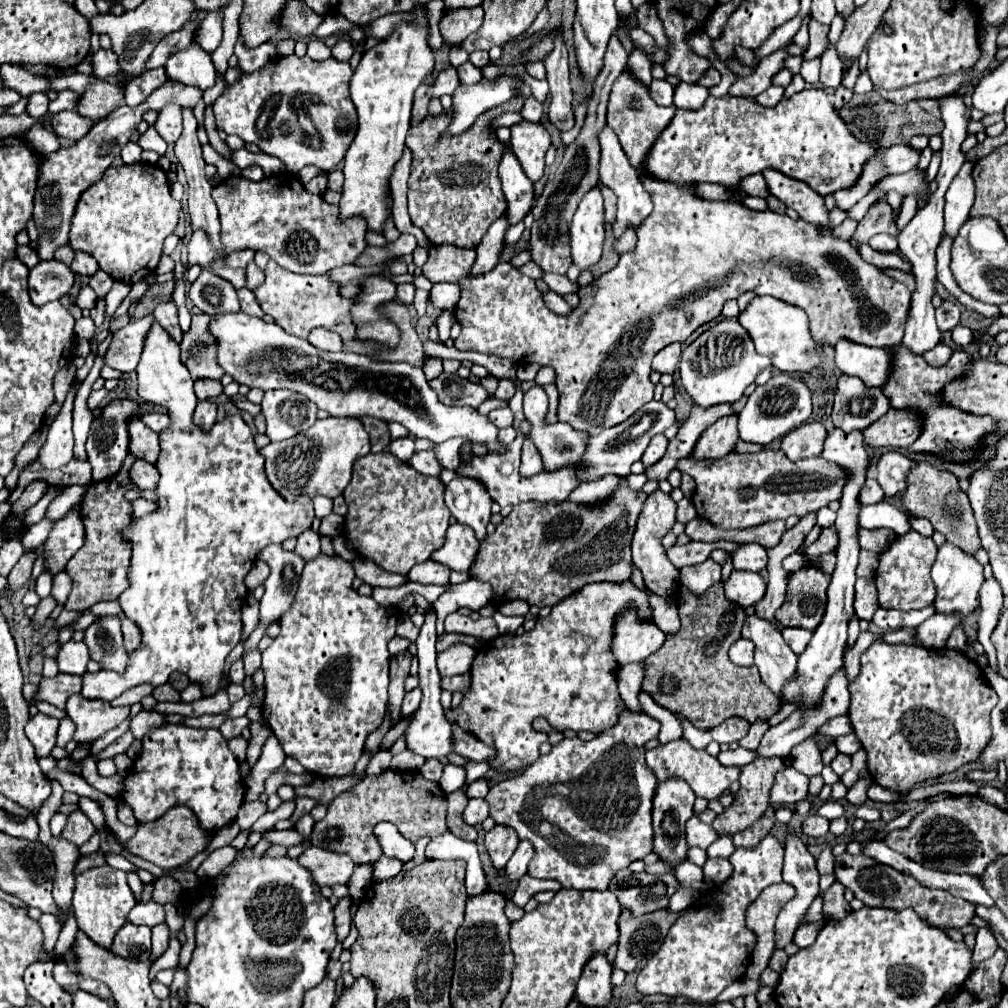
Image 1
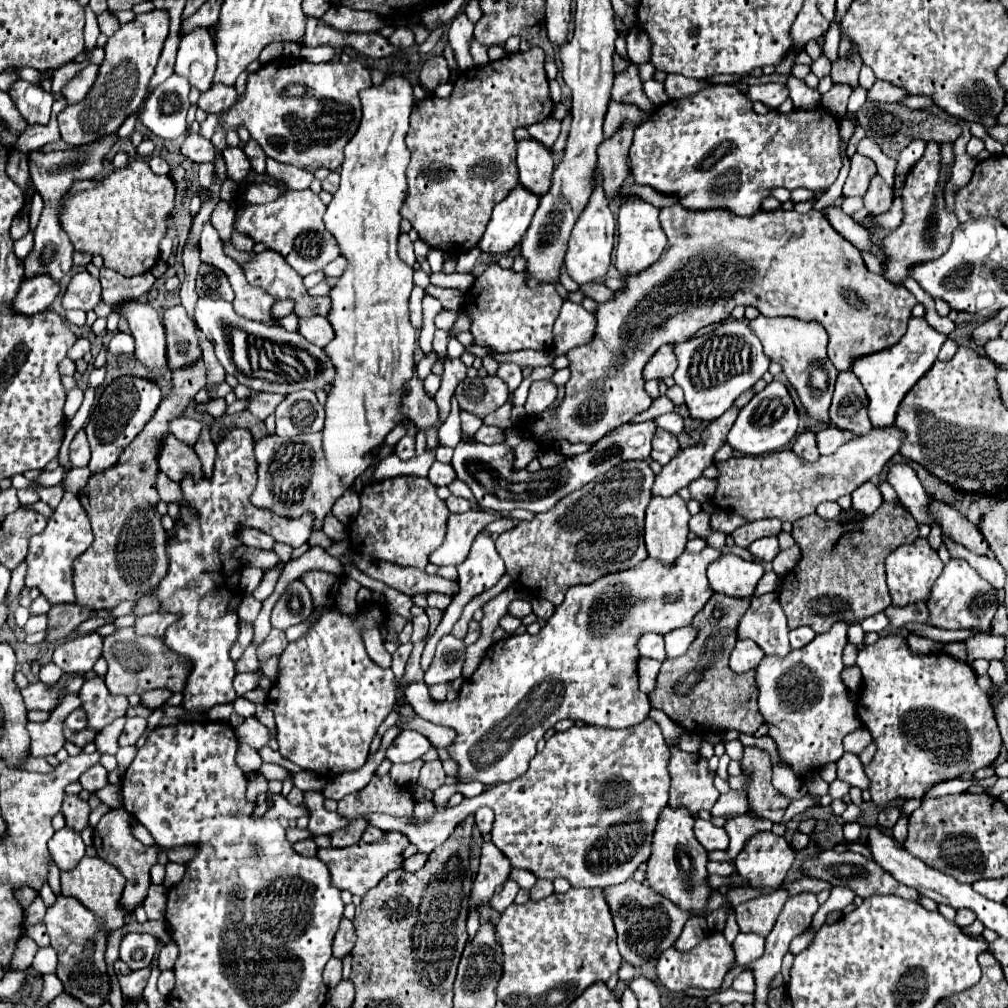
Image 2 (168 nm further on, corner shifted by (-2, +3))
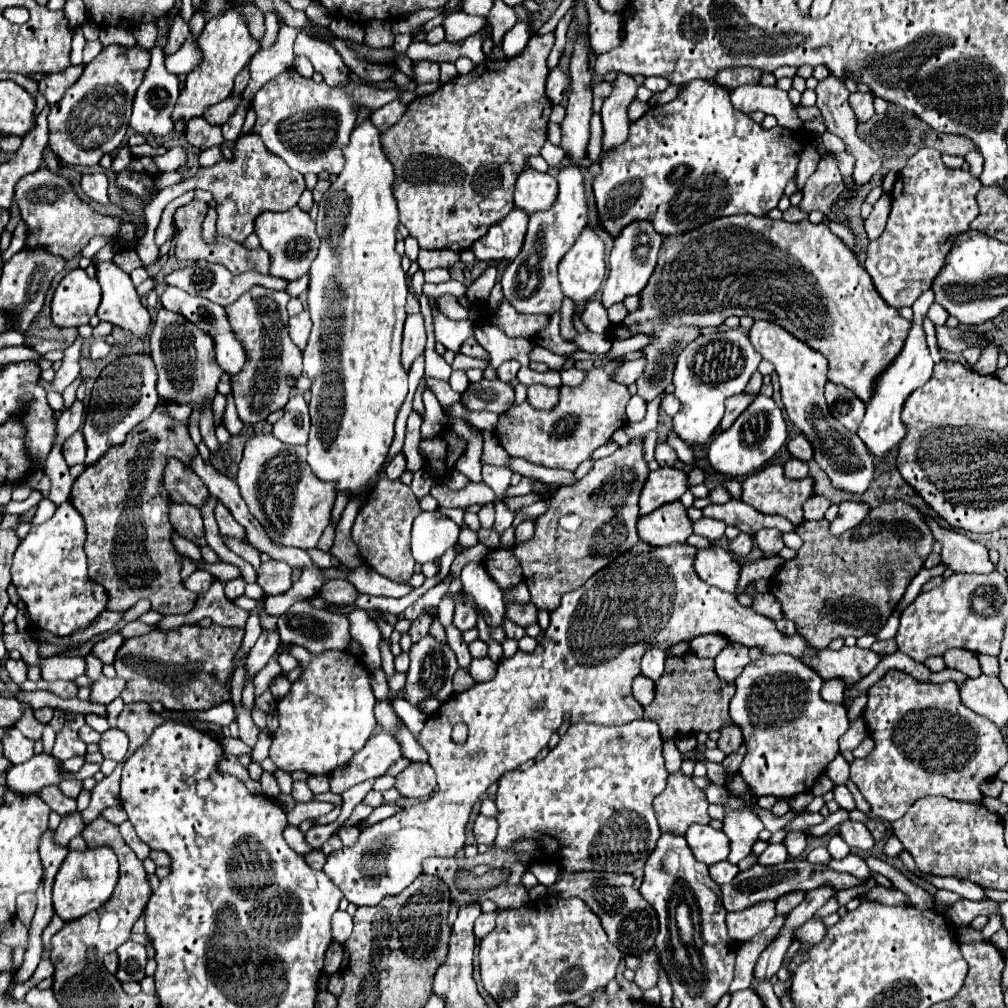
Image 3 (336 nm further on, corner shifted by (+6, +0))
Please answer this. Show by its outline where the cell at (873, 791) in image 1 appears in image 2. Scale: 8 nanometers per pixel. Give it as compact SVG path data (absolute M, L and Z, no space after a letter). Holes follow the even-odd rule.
M845 753L839 761L837 761L837 779L849 783L849 785L855 785L859 789L869 789L869 779L865 777L865 771L863 771L863 765L859 761L857 755L853 753Z

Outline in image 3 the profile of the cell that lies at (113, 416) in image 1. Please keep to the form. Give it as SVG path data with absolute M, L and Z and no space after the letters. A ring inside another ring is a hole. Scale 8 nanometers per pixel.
M127 354L113 360L101 370L93 386L87 420L83 426L87 442L87 458L85 458L87 466L95 464L95 460L99 460L99 456L107 452L111 446L121 444L127 432L155 410L155 406L159 404L155 382L157 382L157 370L149 354Z

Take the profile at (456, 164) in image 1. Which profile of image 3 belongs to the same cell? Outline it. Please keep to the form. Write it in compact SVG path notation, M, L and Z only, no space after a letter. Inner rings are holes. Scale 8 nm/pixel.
M545 34L545 36L531 36L529 44L525 46L525 50L515 56L515 58L505 58L505 60L485 60L481 64L475 66L473 72L469 72L467 76L457 76L455 80L443 84L437 92L427 94L427 96L417 96L405 116L383 134L383 150L387 152L389 162L395 168L395 184L393 184L393 196L399 208L399 222L409 230L411 236L415 236L419 240L419 246L425 250L453 250L453 252L463 252L469 250L473 242L477 242L495 222L499 222L501 218L505 218L513 208L513 188L515 188L515 180L517 176L527 168L529 158L537 156L543 148L543 144L547 142L547 122L549 122L549 114L551 114L551 102L545 94L545 80L549 74L547 68L547 58L549 52L555 44L555 34Z

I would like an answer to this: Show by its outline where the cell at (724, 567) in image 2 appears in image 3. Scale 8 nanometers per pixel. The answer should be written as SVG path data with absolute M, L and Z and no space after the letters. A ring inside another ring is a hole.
M715 544L711 548L697 550L693 568L707 584L723 592L735 592L735 584L739 578L739 562L735 562L735 558L727 550Z

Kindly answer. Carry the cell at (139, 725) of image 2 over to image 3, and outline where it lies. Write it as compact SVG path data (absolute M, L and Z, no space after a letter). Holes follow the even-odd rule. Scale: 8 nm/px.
M111 728L111 730L103 732L101 742L99 742L101 754L105 758L115 760L115 762L121 762L125 758L127 746L129 746L129 740L127 740L127 736L119 728Z

